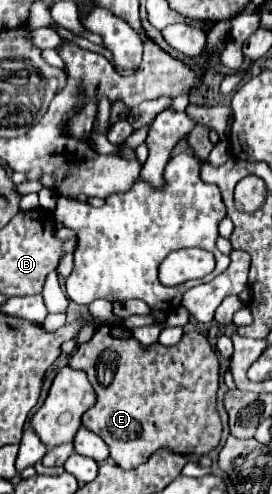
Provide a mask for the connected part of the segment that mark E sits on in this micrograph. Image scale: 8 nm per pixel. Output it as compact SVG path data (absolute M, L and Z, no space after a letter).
M103 323L87 343L79 345L69 367L83 369L97 393L95 407L83 415L83 427L107 443L119 467L135 469L159 447L201 457L219 445L223 431L215 407L219 359L203 333L189 331L173 347L157 343L145 351L137 339L123 333L121 325Z

